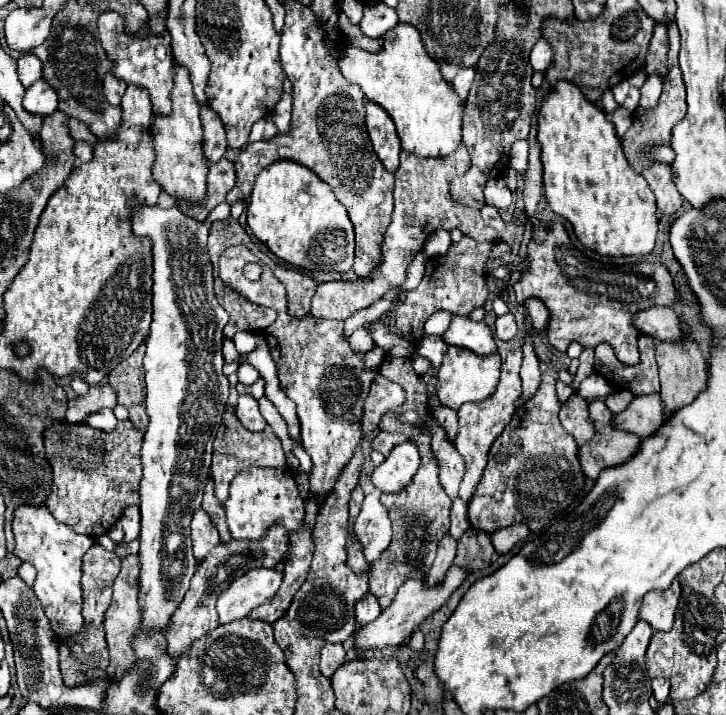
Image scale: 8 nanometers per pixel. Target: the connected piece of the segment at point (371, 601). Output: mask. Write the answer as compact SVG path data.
M364 594L364 598L356 602L356 622L360 626L366 626L368 622L372 622L378 614L380 614L380 604L372 594Z

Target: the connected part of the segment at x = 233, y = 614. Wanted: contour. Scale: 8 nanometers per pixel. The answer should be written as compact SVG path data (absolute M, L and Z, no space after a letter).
M256 568L238 576L216 602L218 624L230 624L250 614L254 606L274 598L282 584L282 572L274 568Z

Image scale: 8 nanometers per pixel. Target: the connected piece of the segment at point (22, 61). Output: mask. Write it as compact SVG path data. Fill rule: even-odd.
M24 54L18 58L18 76L24 88L34 84L38 78L42 78L42 64L34 54Z

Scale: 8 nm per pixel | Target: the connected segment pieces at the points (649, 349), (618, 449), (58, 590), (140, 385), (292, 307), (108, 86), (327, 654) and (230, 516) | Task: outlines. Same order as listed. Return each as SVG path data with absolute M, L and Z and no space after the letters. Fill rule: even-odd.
M642 334L638 338L638 346L642 362L638 366L624 366L612 354L612 348L608 344L598 344L594 348L596 354L594 370L596 374L602 374L618 390L630 390L634 396L660 392L658 366L654 360L654 340Z
M600 400L590 402L588 412L590 422L596 426L596 434L592 442L586 442L584 446L578 448L578 458L582 464L582 472L590 480L596 480L600 470L626 462L638 450L642 438L636 434L616 430L610 424L612 412Z
M18 506L12 518L12 532L16 540L14 554L36 568L34 594L44 606L44 612L52 622L52 630L60 640L70 638L84 628L80 568L84 552L92 546L92 538L76 534L70 526L56 522L46 506Z
M142 344L130 358L120 362L110 372L110 386L118 394L118 404L128 408L130 422L140 432L146 430L148 426L148 416L144 406L144 368L142 368L144 348L146 346Z
M272 264L270 268L276 274L276 278L286 286L286 292L288 292L288 314L294 316L294 318L308 316L310 300L312 300L312 296L316 292L318 282L314 278L306 276L300 270L288 272L284 266L278 266L278 264Z
M106 74L104 80L102 80L102 92L104 92L104 98L112 104L112 106L118 106L120 100L122 100L122 94L126 90L126 84L118 78L114 78L112 74Z
M326 644L322 650L320 650L320 672L330 678L338 666L344 664L344 646L342 644Z
M252 466L236 474L234 480L230 482L230 496L228 502L224 502L224 510L226 510L226 524L234 540L258 540L274 522L286 526L286 530L292 532L304 520L304 500L300 498L298 486L287 467L278 470L270 468L260 470Z

